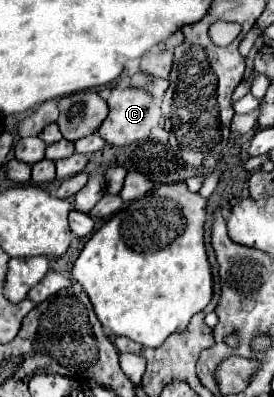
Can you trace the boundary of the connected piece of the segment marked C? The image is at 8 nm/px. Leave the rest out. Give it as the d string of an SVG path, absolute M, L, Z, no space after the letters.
M113 87L107 103L109 103L109 115L99 127L99 133L107 143L117 145L117 147L131 145L133 141L139 141L139 139L147 139L151 129L159 123L163 115L161 105L151 97L151 93L147 93L145 89L137 89L137 87L127 87L127 89Z

